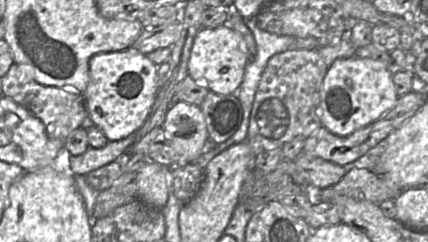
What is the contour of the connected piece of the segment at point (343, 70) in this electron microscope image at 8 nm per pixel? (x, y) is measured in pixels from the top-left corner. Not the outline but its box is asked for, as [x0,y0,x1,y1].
[321,58,399,136]

